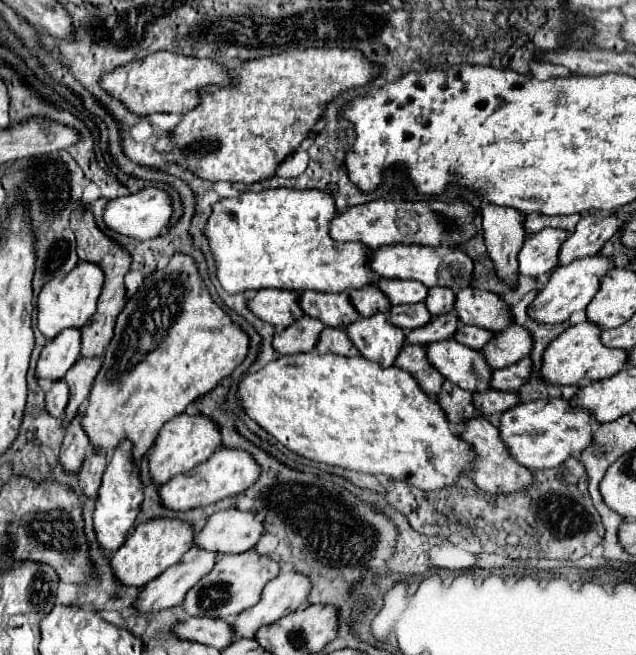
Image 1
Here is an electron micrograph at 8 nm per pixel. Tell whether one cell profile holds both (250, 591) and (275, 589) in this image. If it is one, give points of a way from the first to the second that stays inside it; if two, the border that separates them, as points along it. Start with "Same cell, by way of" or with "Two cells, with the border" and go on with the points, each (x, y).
Two cells, with the border (228, 620), (231, 617), (236, 617), (240, 612), (255, 606), (260, 601), (264, 586), (270, 580), (273, 580)

